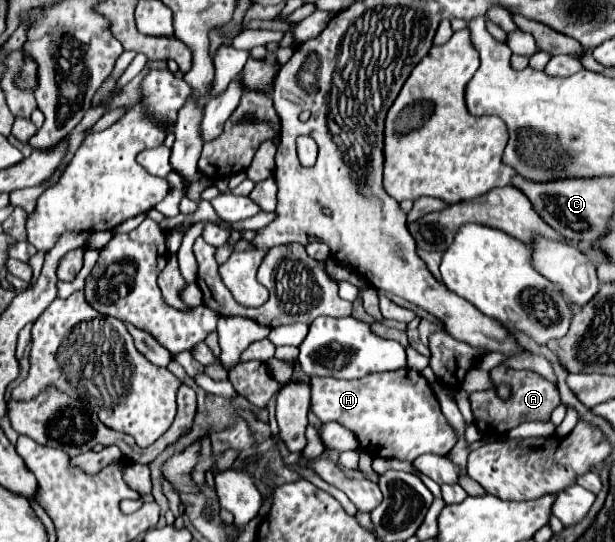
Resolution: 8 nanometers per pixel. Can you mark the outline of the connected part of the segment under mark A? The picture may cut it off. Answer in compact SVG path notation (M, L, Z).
M491 370L491 380L495 384L499 382L509 382L511 384L511 400L503 402L495 390L487 390L487 392L473 392L471 394L471 410L475 416L475 426L479 428L479 432L483 436L503 436L509 430L517 428L523 422L531 422L531 420L549 420L551 412L561 404L559 402L559 392L557 386L553 382L547 382L545 378L541 378L537 372L525 372L525 370Z

